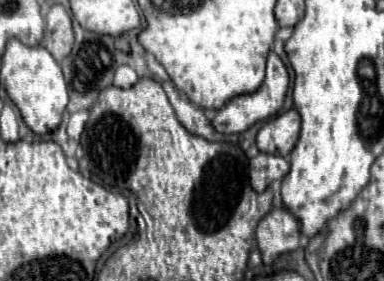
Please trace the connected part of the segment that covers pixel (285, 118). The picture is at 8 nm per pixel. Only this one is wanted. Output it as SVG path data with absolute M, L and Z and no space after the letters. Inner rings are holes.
M289 109L285 113L275 115L257 133L259 151L287 157L297 143L299 127L301 127L301 117L297 109Z

